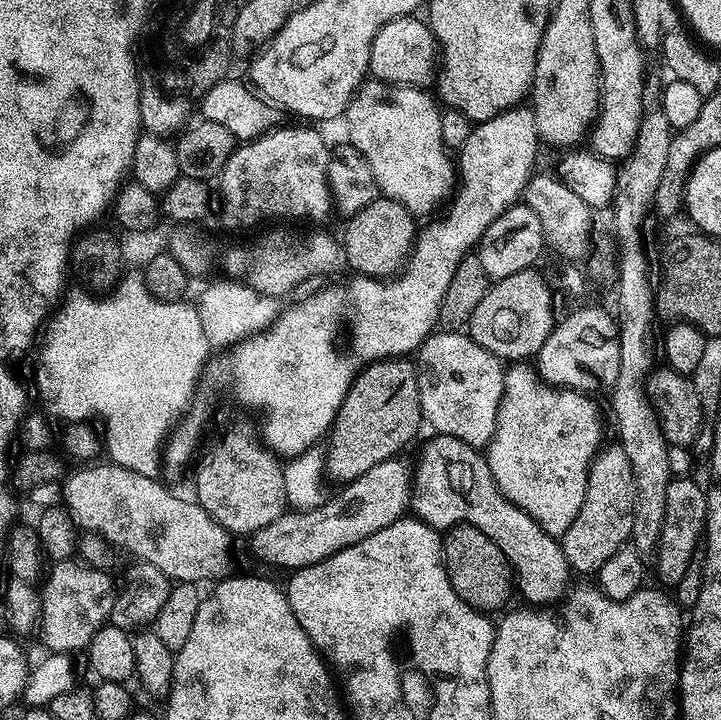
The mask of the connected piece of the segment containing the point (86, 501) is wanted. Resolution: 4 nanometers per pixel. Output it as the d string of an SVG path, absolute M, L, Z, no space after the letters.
M92 462L87 466L77 467L80 469L73 476L71 473L62 484L62 503L84 532L102 534L117 549L125 548L126 551L133 552L137 561L158 566L158 570L162 570L162 574L166 574L173 582L219 582L229 575L233 537L201 504L192 498L183 500L180 496L172 496L171 490L166 485L159 484L156 476L138 474L121 464L100 463Z

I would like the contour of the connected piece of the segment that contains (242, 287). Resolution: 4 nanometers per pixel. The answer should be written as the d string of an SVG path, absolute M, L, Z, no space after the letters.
M220 278L217 284L201 290L200 301L195 301L194 306L198 310L198 319L202 321L209 349L216 350L231 347L237 340L268 328L282 311L281 305L276 304L279 303L275 296L259 293L236 279Z

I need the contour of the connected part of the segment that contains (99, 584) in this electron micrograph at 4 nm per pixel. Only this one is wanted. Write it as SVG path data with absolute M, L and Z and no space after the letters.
M76 558L57 560L51 565L42 584L43 618L38 625L42 632L44 630L45 649L49 653L74 654L78 648L87 649L94 634L109 623L117 589L112 588L112 580L108 576L111 575L105 569L95 568Z

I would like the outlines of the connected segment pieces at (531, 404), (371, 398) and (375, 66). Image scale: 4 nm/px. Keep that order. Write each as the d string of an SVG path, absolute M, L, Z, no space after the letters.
M524 362L513 363L502 377L496 426L486 449L490 474L510 503L530 514L546 534L557 538L564 535L574 518L578 518L578 510L582 510L582 498L586 494L588 468L602 448L600 439L604 436L604 420L600 417L599 406L592 400L595 399L591 395L548 384L540 379L535 367Z
M393 358L391 360L373 360L371 364L360 369L356 373L356 379L353 380L350 390L346 394L346 398L342 402L342 406L338 410L338 414L334 418L331 429L326 437L326 445L328 444L328 454L323 457L323 471L332 480L337 480L337 485L343 486L352 480L358 479L362 474L366 474L366 470L378 466L378 462L386 462L401 455L400 451L411 442L416 436L416 431L422 428L422 417L420 414L420 399L418 398L418 388L416 382L416 366L411 359Z
M415 15L403 16L397 20L386 22L382 30L378 30L378 38L374 38L374 46L370 46L370 62L368 71L377 81L386 84L398 84L410 88L423 89L437 79L438 45L436 35L423 19Z

